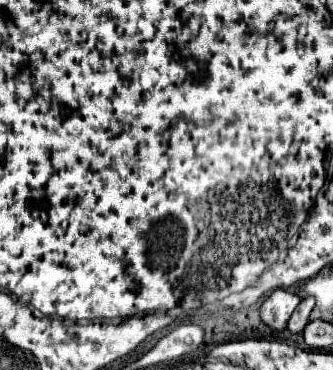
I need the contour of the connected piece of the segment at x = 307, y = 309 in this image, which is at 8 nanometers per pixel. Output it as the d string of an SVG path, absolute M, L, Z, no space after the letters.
M314 298L302 300L300 306L292 312L292 316L290 316L290 320L288 320L288 330L294 332L294 334L296 334L296 332L302 332L304 326L308 324L308 316L310 316L312 308L314 308Z

